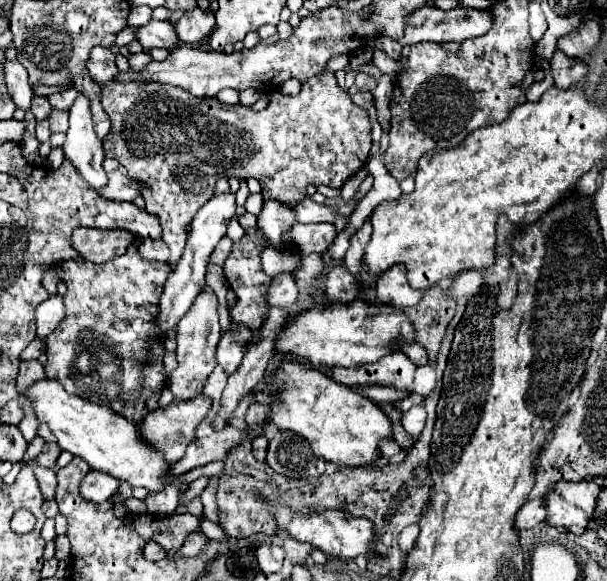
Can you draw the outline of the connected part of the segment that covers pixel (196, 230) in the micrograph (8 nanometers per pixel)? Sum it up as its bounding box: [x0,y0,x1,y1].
[159,193,235,335]

